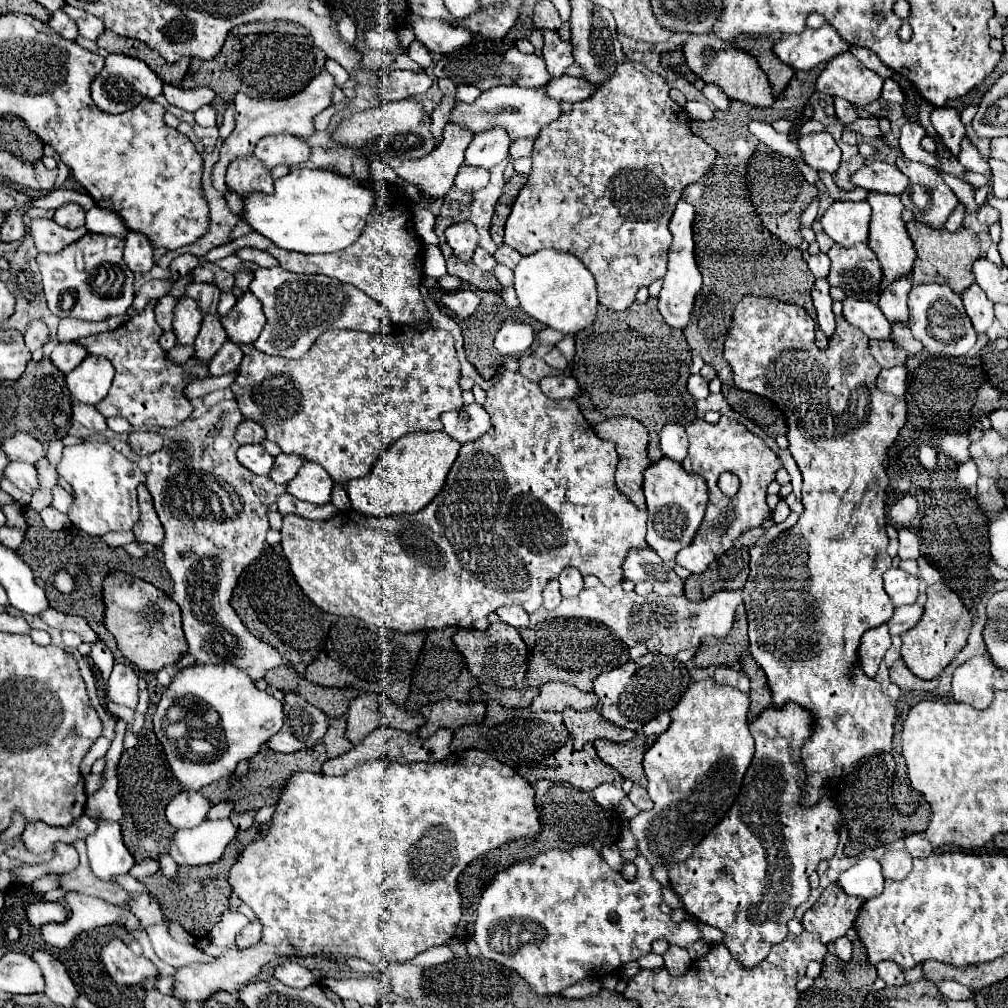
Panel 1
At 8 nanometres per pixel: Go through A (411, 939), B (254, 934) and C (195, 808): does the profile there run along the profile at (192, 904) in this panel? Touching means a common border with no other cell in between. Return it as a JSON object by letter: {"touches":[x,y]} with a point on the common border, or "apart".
{"A":{"touches":[231,867]},"B":"apart","C":"apart"}

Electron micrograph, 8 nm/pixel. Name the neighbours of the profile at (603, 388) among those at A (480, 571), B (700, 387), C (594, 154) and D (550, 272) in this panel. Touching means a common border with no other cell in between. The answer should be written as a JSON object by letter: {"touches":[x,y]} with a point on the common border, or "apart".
{"A":{"touches":[582,413]},"B":{"touches":[688,390]},"C":{"touches":[616,309]},"D":{"touches":[591,323]}}

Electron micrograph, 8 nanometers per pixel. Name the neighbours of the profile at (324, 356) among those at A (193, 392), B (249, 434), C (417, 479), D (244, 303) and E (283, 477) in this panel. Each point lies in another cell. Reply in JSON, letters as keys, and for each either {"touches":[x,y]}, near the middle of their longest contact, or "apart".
{"A":{"touches":[234,379]},"B":{"touches":[258,423]},"C":{"touches":[387,449]},"D":{"touches":[246,343]},"E":{"touches":[293,454]}}

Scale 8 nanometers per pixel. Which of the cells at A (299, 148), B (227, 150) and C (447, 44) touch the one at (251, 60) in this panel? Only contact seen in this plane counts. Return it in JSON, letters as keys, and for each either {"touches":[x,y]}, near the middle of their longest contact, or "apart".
{"A":"apart","B":{"touches":[275,98]},"C":"apart"}

